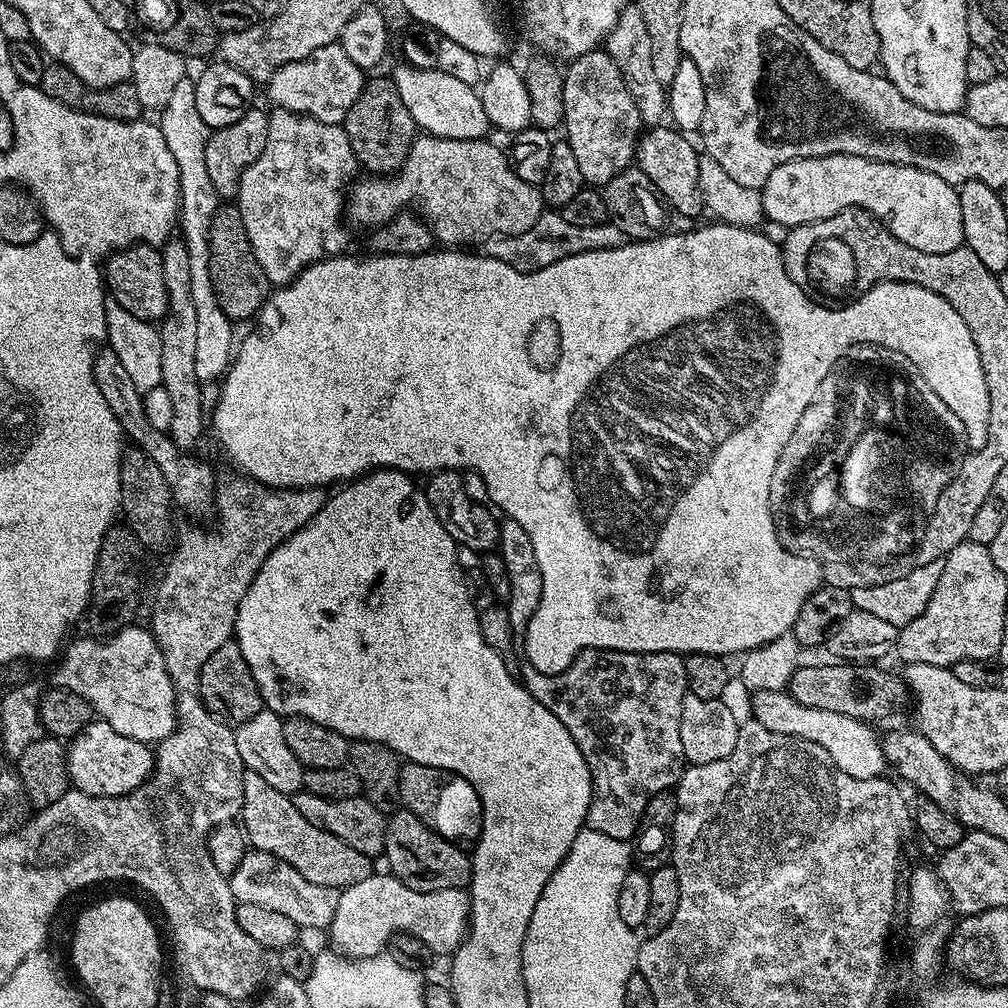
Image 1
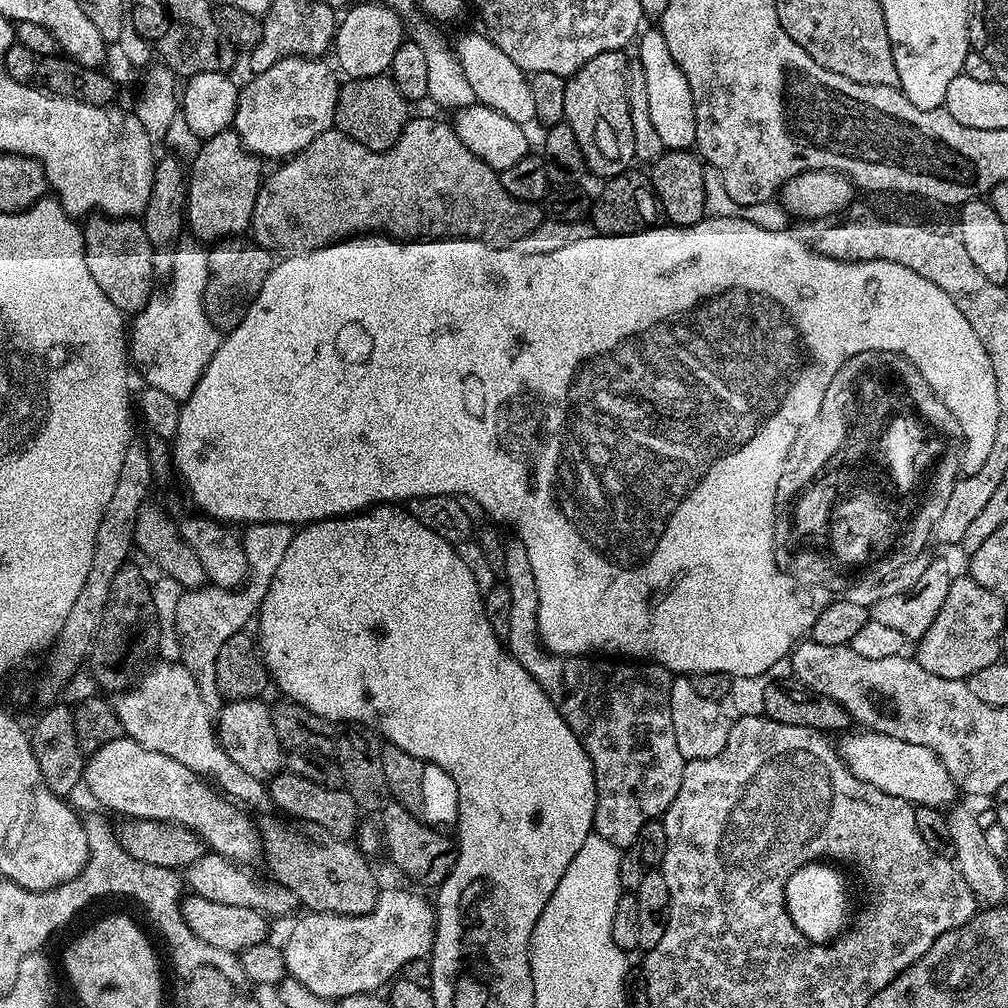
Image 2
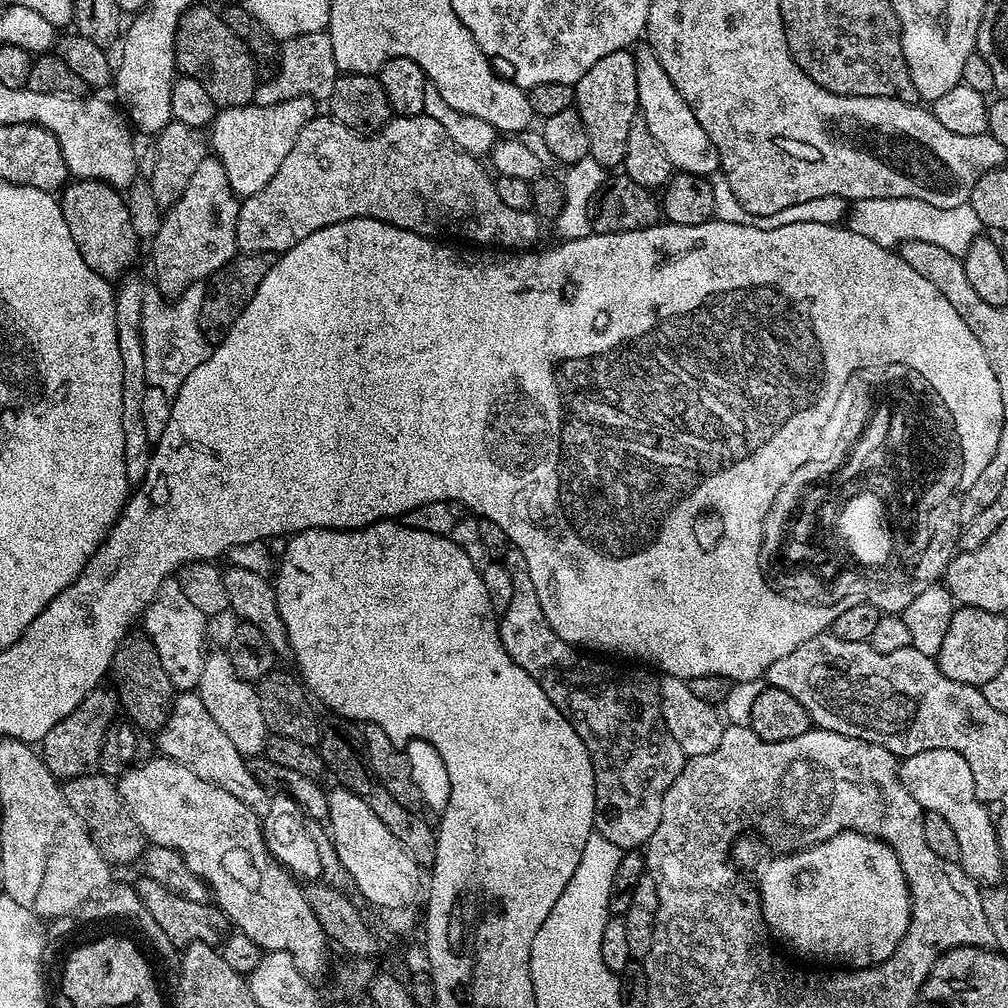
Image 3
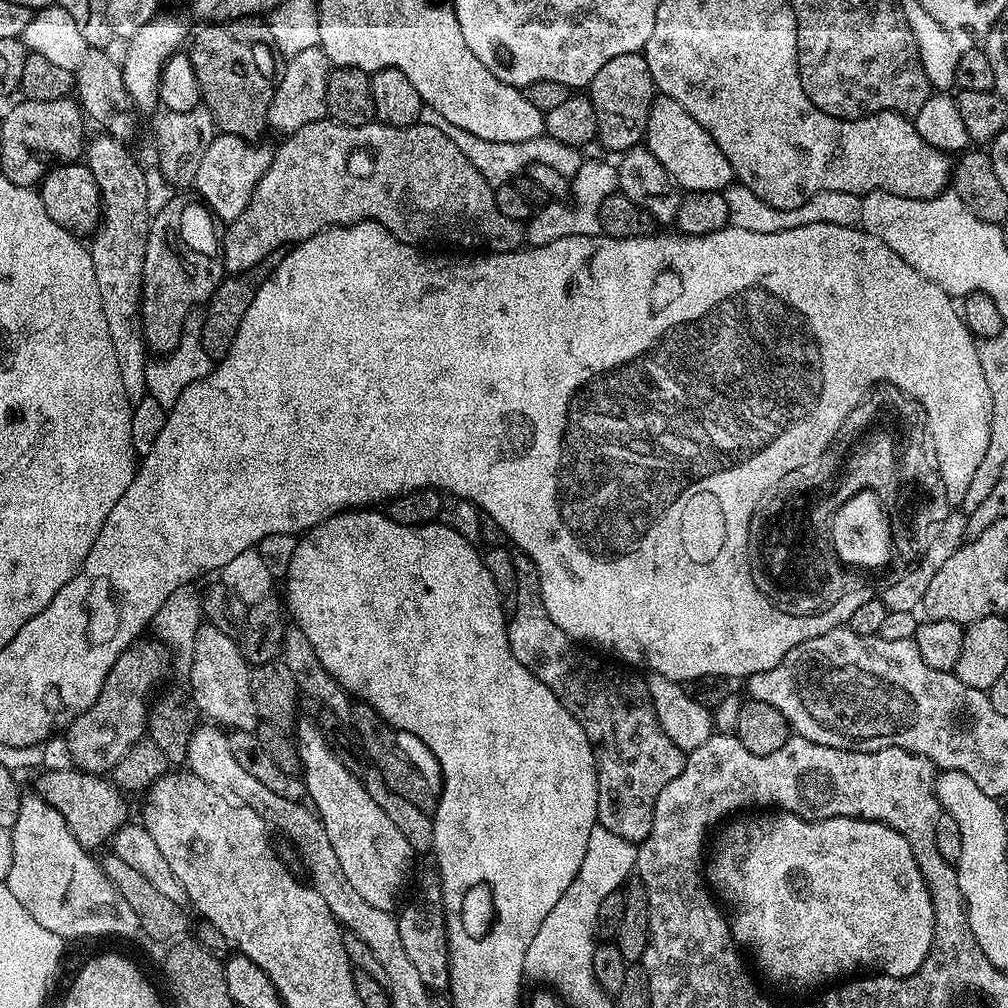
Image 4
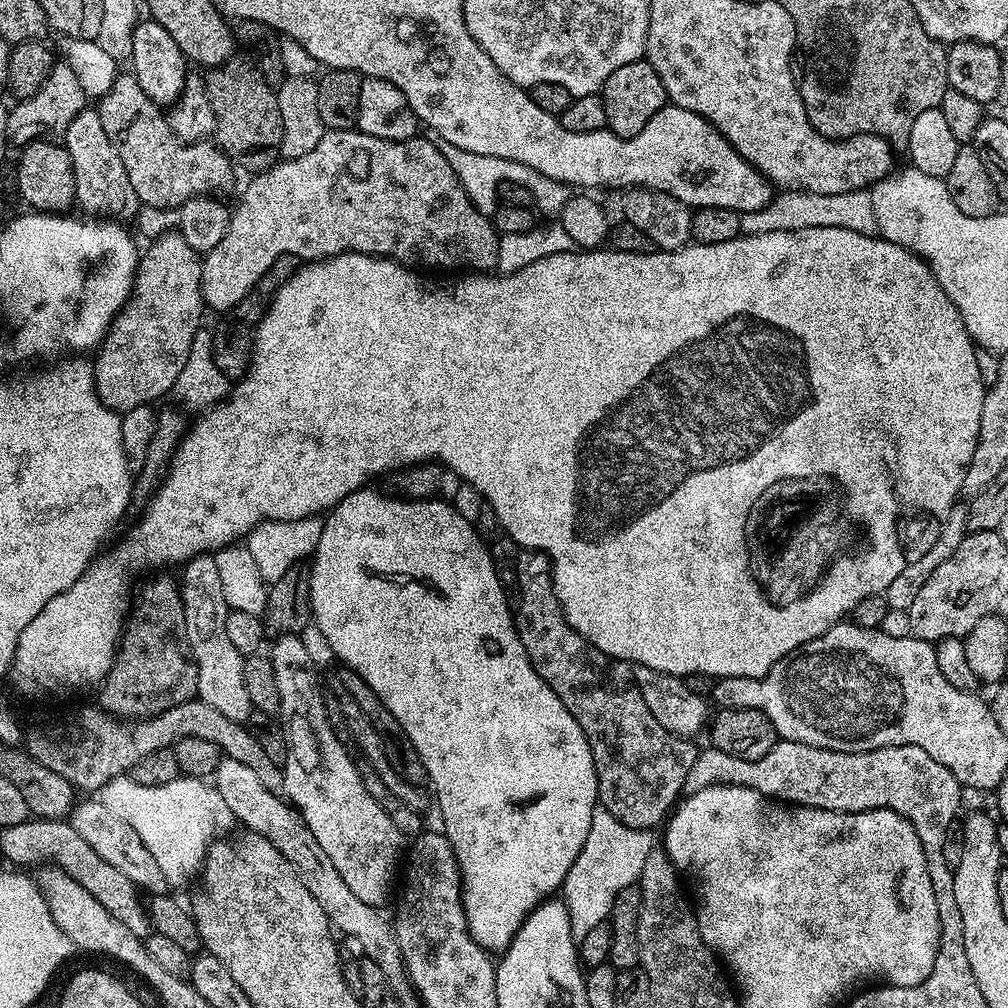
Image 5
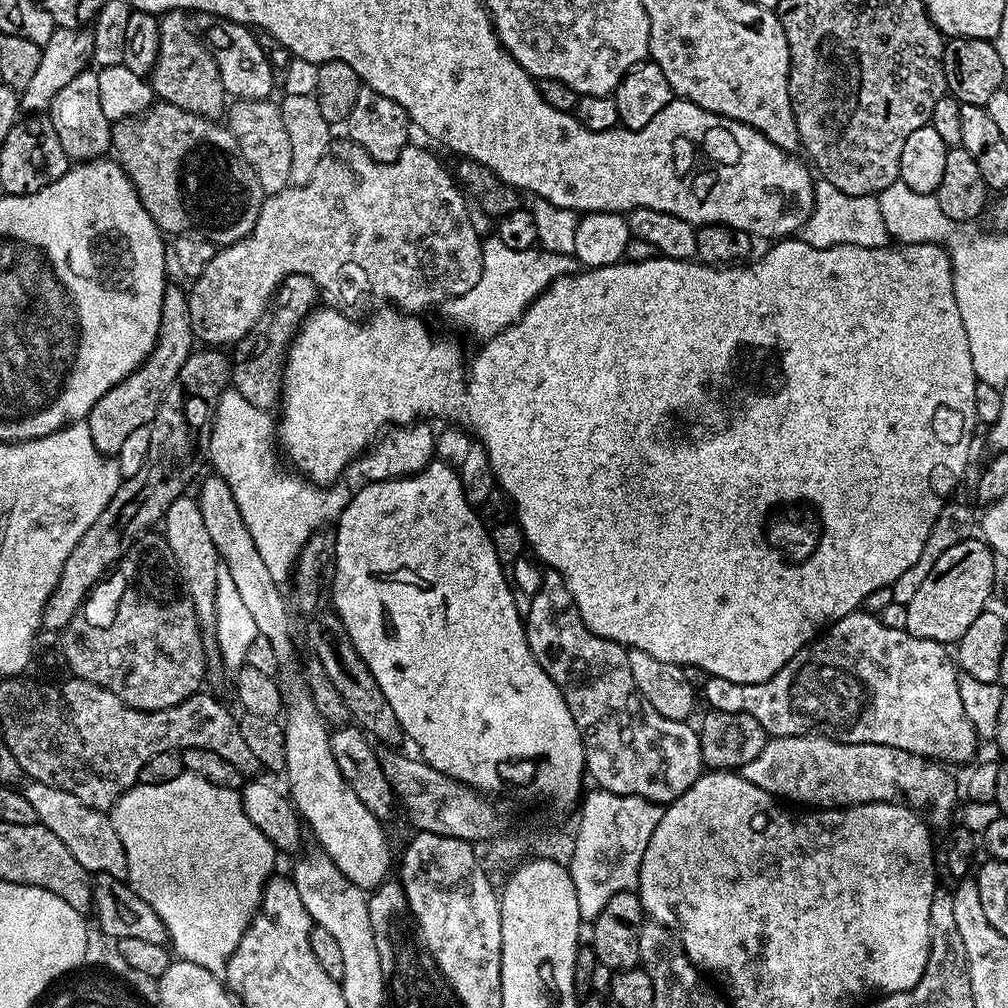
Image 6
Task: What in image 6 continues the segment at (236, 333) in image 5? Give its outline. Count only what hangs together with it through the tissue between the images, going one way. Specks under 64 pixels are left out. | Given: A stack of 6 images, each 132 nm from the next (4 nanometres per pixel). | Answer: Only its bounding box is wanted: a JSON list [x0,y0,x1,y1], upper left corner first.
[230,274,318,410]

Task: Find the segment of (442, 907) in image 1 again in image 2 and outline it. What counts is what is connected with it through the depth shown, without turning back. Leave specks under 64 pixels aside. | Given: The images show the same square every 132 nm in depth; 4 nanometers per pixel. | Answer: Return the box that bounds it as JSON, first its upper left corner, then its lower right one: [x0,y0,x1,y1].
[283,888,435,1002]

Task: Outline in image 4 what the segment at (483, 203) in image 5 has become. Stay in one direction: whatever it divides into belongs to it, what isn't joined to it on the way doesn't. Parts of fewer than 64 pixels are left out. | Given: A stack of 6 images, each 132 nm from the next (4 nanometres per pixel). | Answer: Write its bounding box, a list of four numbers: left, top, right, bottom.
[418,106,584,187]

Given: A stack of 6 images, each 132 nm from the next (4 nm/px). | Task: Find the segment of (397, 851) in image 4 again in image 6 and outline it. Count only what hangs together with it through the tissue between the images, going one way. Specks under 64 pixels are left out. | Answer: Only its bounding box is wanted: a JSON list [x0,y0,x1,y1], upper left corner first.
[198,474,394,890]

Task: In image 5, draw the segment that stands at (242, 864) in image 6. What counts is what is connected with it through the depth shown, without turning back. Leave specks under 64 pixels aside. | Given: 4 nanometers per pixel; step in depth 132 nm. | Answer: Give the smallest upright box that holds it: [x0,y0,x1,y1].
[98,774,234,886]

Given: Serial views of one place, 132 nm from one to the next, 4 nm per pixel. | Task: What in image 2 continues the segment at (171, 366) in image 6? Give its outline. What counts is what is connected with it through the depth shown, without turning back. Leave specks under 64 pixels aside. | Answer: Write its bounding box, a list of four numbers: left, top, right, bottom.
[186,130,262,242]

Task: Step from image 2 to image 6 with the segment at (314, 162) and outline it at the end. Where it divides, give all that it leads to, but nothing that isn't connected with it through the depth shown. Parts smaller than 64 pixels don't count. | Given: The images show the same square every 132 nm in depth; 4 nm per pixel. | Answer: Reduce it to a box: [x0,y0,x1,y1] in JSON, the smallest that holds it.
[187,138,482,346]

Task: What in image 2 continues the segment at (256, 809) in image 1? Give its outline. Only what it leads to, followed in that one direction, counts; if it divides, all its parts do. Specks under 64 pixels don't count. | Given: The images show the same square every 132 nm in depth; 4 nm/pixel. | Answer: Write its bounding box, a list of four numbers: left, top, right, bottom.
[258,816,382,916]

